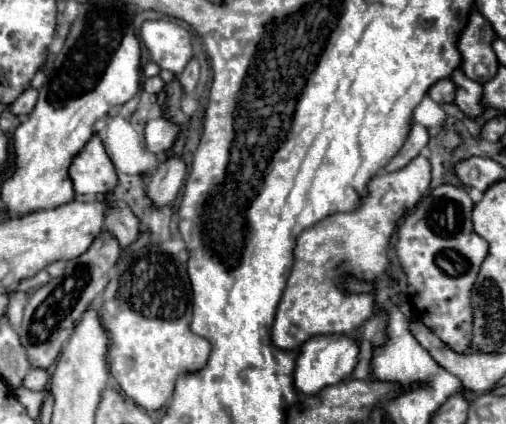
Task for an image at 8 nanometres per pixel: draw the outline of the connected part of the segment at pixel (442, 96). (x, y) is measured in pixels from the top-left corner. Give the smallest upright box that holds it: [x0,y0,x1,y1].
[428,78,454,104]

